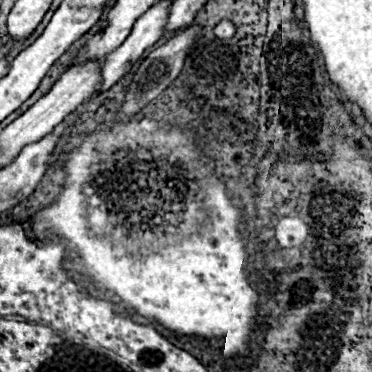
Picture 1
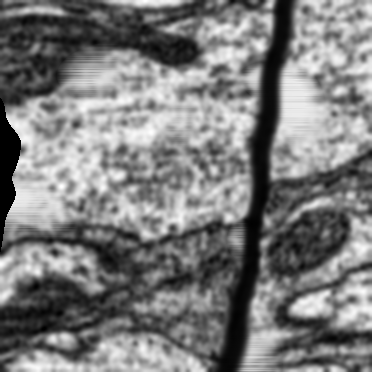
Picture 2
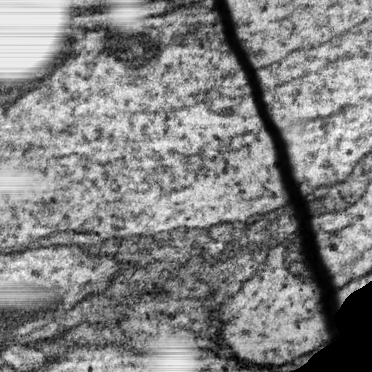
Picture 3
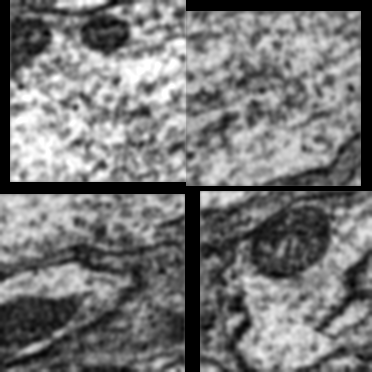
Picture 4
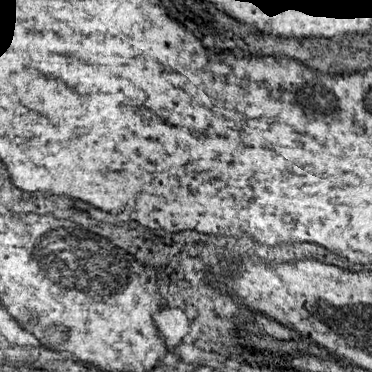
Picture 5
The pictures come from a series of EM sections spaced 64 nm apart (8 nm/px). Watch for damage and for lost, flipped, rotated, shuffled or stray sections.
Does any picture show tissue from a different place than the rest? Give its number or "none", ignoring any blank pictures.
1

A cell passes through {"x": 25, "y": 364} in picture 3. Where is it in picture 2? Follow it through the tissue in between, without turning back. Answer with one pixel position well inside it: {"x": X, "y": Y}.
{"x": 65, "y": 340}

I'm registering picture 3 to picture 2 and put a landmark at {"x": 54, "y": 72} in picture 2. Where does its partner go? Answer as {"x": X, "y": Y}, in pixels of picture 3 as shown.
{"x": 20, "y": 85}

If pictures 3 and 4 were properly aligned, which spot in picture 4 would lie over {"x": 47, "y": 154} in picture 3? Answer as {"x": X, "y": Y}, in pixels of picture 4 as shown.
{"x": 57, "y": 156}

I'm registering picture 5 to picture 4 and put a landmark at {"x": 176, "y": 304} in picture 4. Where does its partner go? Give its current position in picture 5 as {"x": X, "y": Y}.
{"x": 218, "y": 303}

